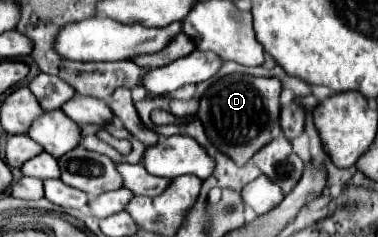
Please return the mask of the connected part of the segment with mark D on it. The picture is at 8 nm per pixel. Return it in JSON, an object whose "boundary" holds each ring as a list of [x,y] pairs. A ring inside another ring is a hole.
{"boundary":[[[231,73],[217,79],[199,99],[197,117],[205,127],[207,139],[237,165],[245,165],[265,143],[281,135],[279,127],[279,79]]]}

